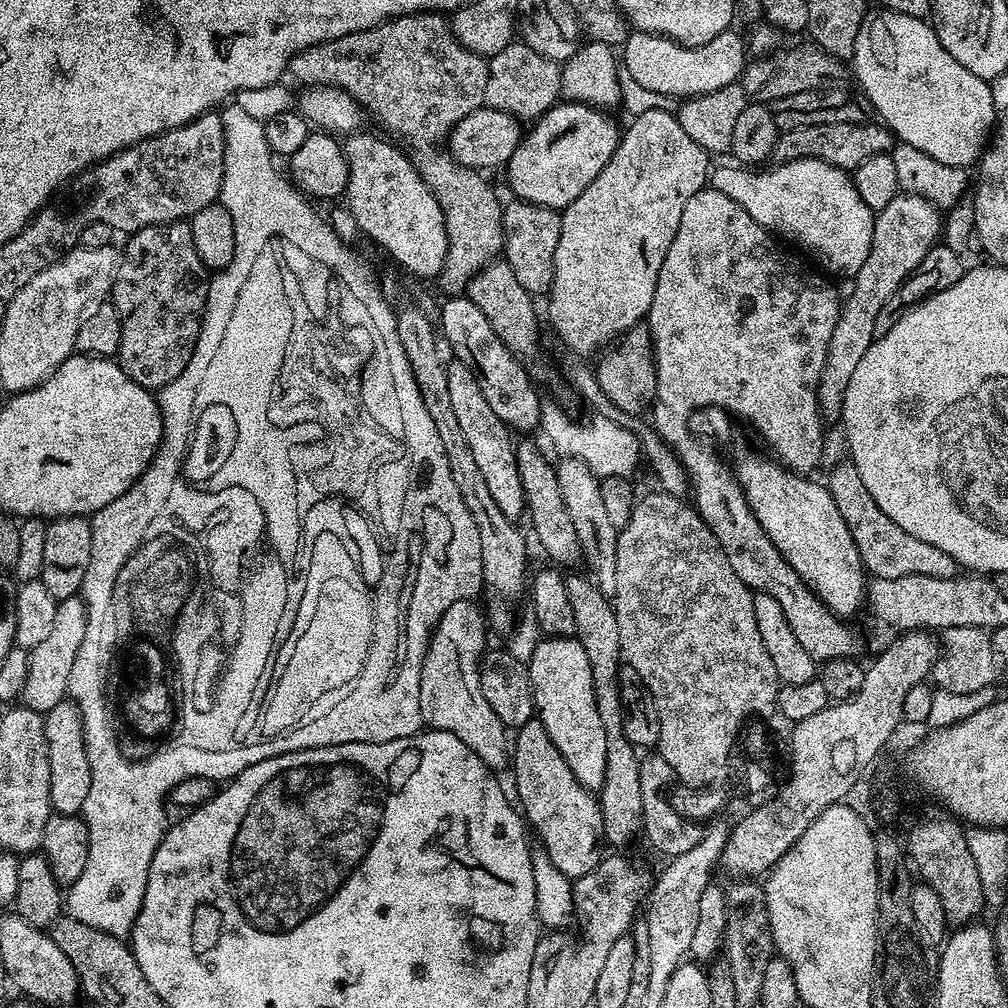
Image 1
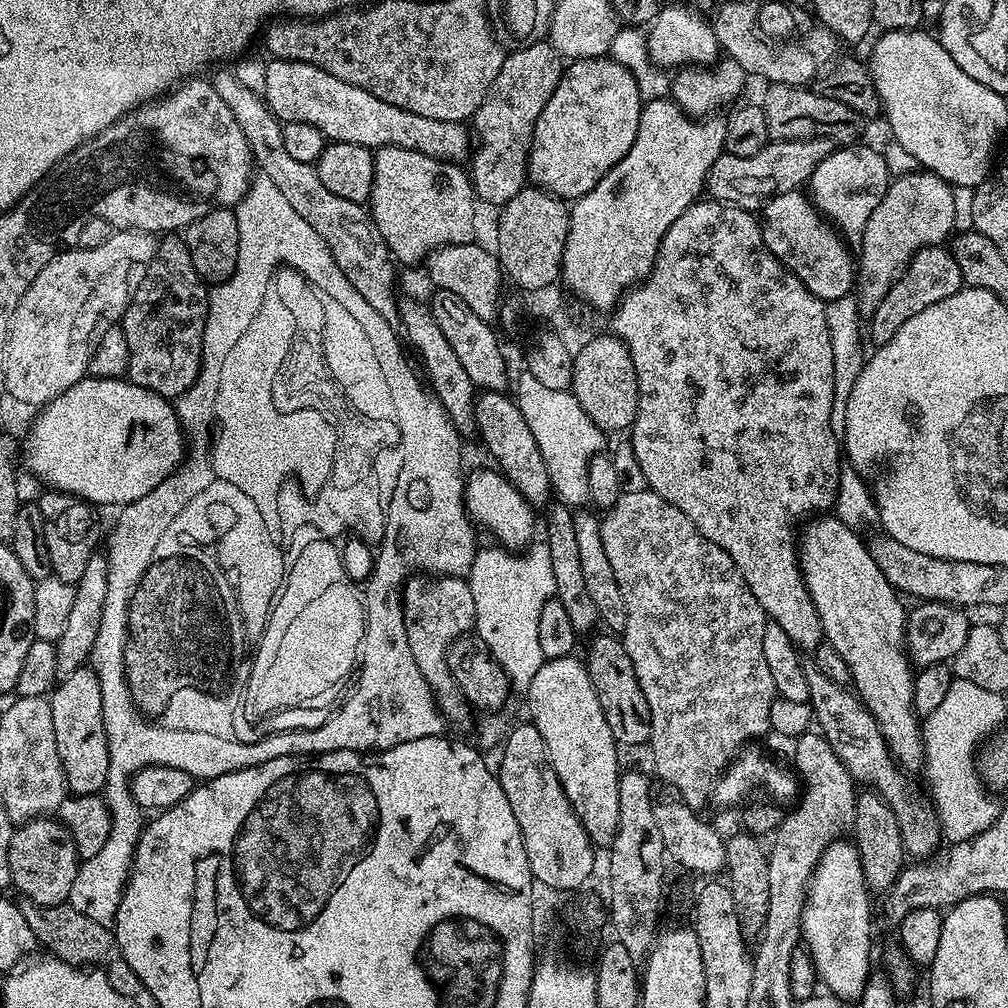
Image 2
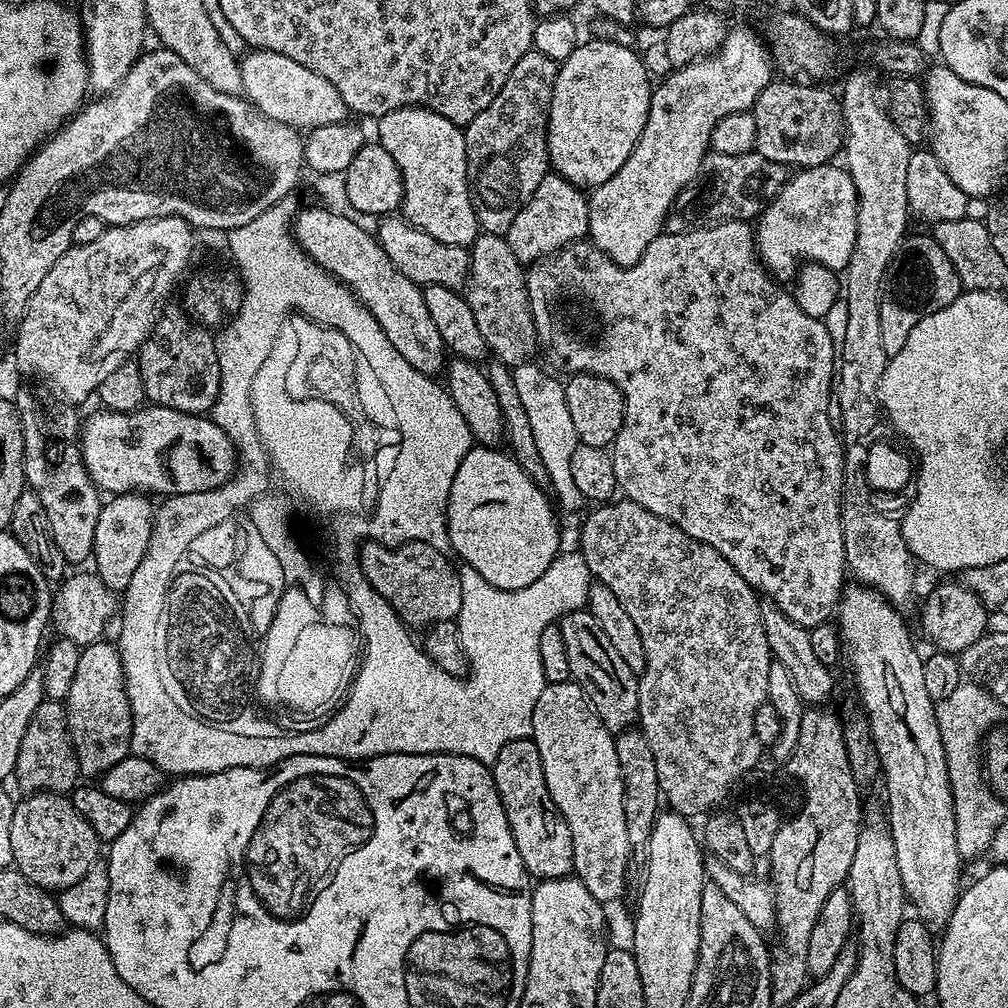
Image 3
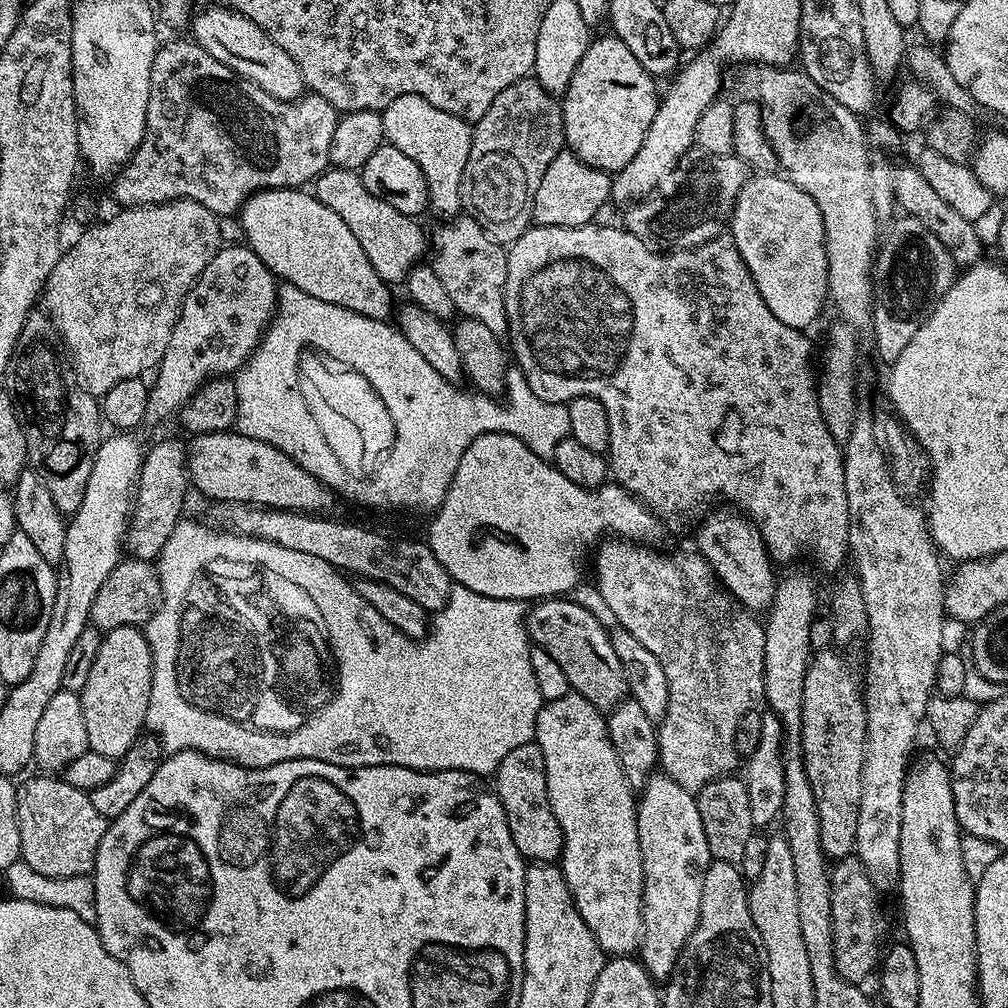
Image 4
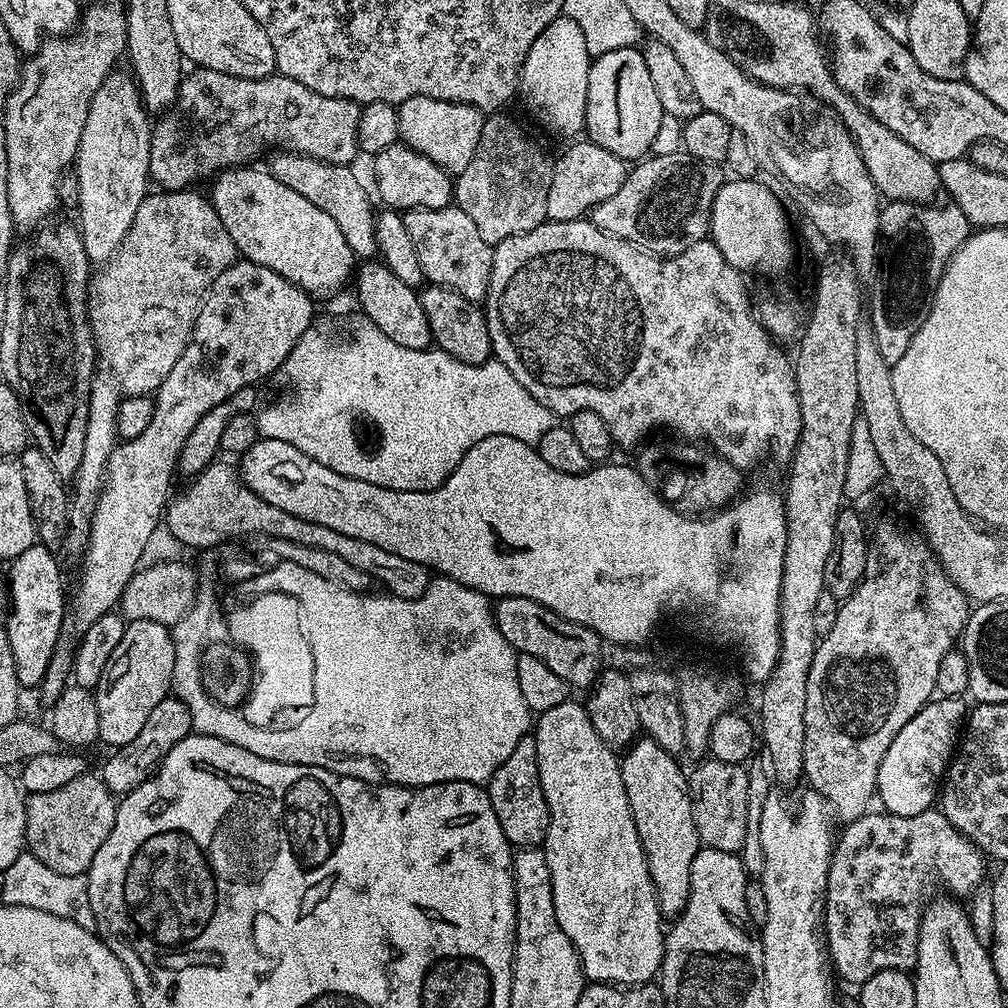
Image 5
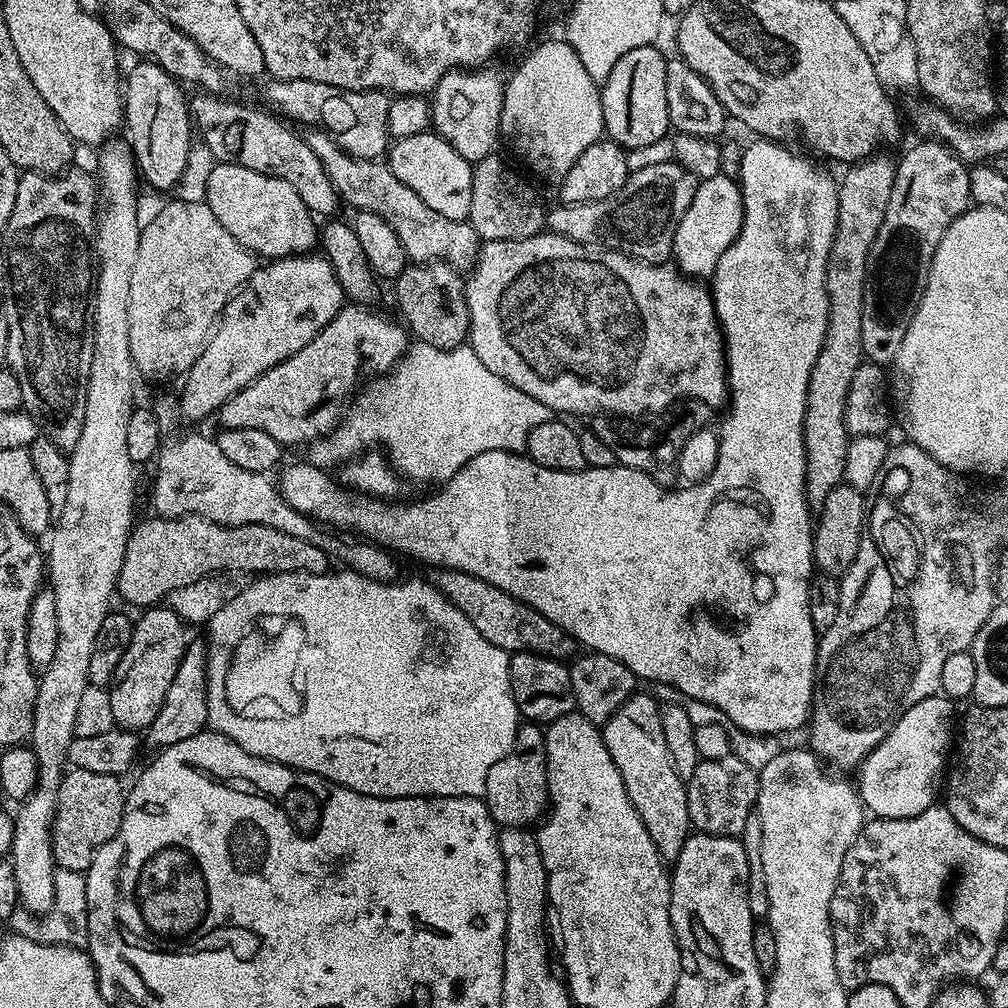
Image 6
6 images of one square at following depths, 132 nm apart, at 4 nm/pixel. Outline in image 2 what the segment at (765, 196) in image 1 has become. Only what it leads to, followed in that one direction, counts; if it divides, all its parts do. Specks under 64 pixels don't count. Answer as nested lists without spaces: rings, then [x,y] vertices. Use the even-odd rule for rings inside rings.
[[[803,191],[783,192],[773,196],[762,209],[762,231],[764,245],[819,300],[827,302],[842,298],[853,291],[853,255],[851,258],[845,241],[837,234],[833,225],[814,209],[813,203]]]

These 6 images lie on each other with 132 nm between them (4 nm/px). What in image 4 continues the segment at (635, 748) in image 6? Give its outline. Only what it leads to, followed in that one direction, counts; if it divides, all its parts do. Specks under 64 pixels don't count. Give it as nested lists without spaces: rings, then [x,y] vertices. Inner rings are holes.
[[[653,774],[645,782],[638,792],[636,821],[644,875],[638,959],[653,980],[664,982],[698,926],[702,878],[713,859],[710,846],[706,846],[706,830],[702,830],[702,814],[698,814],[695,795],[678,786],[674,778]]]

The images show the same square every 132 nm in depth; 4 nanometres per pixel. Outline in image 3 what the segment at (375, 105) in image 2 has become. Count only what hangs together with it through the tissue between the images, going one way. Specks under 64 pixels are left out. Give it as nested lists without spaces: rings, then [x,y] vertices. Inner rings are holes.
[[[265,48],[245,53],[240,60],[243,93],[256,111],[297,130],[330,126],[330,122],[349,119],[350,109],[342,94],[338,94],[338,90],[334,90],[334,86],[330,86],[322,74],[314,74],[314,70],[298,66],[294,58],[286,58],[286,54],[274,54]]]

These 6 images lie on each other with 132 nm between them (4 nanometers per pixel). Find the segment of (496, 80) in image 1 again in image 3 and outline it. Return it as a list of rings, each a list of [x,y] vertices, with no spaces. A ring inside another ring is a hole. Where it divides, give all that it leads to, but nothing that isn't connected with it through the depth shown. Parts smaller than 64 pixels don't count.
[[[535,50],[522,54],[518,58],[518,66],[510,70],[510,78],[498,90],[494,102],[478,114],[465,128],[466,154],[468,155],[468,179],[474,193],[476,217],[480,219],[480,227],[484,232],[497,234],[507,233],[510,222],[518,215],[518,210],[538,190],[538,182],[549,175],[548,163],[548,111],[550,98],[554,94],[554,78],[556,77],[557,61],[546,58],[546,54]]]

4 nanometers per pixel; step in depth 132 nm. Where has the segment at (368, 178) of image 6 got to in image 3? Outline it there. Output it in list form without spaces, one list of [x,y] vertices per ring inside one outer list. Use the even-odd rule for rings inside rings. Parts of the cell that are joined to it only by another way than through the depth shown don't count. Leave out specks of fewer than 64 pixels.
[[[484,232],[470,246],[468,279],[462,295],[470,310],[474,310],[474,322],[486,338],[488,351],[499,363],[515,369],[533,363],[532,356],[538,349],[536,327],[528,301],[528,278],[525,265],[514,258],[507,239],[494,232]]]

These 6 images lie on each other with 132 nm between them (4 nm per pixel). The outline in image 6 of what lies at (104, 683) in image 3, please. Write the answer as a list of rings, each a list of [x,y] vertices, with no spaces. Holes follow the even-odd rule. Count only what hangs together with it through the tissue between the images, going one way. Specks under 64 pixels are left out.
[[[149,606],[139,613],[132,629],[130,646],[126,646],[126,654],[122,654],[122,662],[118,662],[116,679],[108,688],[110,694],[110,710],[114,713],[114,725],[117,728],[146,730],[158,718],[158,710],[162,710],[162,701],[166,699],[166,689],[174,682],[174,674],[178,674],[178,666],[184,657],[186,643],[186,625],[173,608],[167,606]]]

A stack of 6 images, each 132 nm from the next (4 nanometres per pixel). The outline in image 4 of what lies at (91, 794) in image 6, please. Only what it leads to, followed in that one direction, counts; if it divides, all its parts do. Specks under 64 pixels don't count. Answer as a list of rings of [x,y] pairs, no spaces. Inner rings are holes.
[[[36,774],[16,784],[20,860],[50,878],[87,876],[96,867],[98,846],[109,821],[90,802],[88,793],[52,774]]]

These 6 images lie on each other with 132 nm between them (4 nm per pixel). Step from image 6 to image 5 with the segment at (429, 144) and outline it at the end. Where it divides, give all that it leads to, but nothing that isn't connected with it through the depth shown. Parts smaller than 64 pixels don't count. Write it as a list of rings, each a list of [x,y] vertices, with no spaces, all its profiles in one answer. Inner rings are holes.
[[[397,142],[375,153],[372,172],[376,175],[376,192],[381,205],[397,210],[446,208],[454,200],[454,180],[444,168],[415,152],[408,144]]]

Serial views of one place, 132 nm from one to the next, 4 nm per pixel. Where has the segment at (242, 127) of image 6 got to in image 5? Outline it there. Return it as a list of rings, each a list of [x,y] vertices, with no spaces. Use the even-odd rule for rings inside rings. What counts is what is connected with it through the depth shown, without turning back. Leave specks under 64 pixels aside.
[[[283,150],[277,151],[273,156],[276,157],[272,160],[270,171],[274,179],[282,182],[282,186],[290,186],[290,190],[298,190],[298,194],[302,194],[302,198],[306,198],[306,202],[314,202],[314,206],[318,206],[318,210],[324,210],[326,214],[330,214],[330,218],[334,218],[334,223],[338,226],[338,230],[342,230],[342,238],[346,238],[346,246],[350,246],[353,256],[357,258],[372,258],[377,255],[374,207],[372,208],[373,197],[370,192],[370,197],[368,197],[367,190],[360,185],[359,178],[351,172],[353,169],[349,165],[331,164],[325,160]]]

